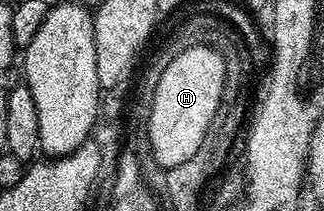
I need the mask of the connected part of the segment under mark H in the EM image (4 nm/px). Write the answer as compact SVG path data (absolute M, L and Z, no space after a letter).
M208 45L180 53L163 71L163 77L155 87L155 101L147 126L147 144L161 169L180 165L198 152L224 97L224 79L223 57Z

